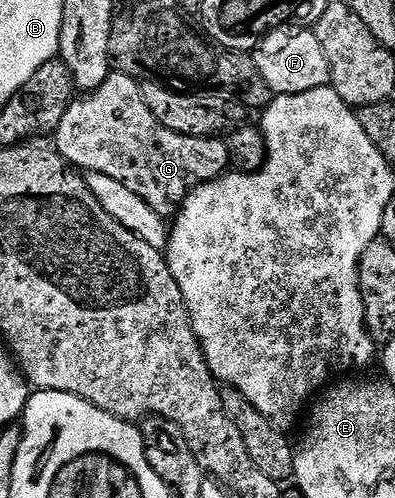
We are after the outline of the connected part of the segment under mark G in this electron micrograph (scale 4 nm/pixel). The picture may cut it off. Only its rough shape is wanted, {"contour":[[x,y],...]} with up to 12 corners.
{"contour":[[111,72],[53,148],[160,214],[231,168],[225,140],[168,131]]}

